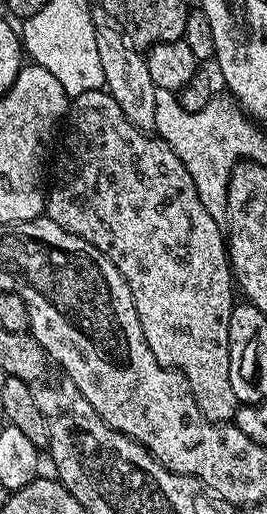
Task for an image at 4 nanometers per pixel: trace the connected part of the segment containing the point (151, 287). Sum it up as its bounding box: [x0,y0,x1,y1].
[45,88,240,423]

